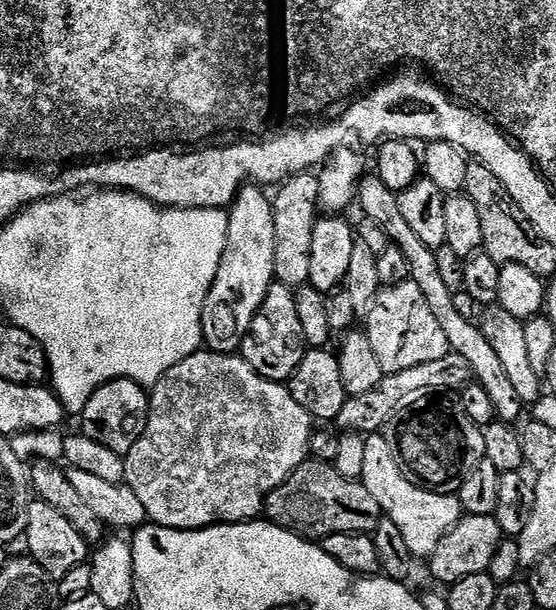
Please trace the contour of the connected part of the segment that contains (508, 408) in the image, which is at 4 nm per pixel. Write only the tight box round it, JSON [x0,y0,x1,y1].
[357,176,525,424]

